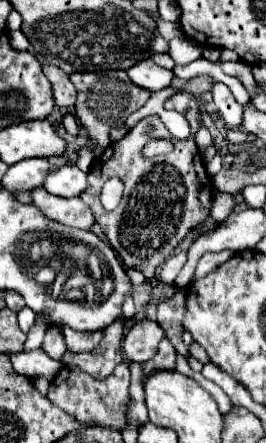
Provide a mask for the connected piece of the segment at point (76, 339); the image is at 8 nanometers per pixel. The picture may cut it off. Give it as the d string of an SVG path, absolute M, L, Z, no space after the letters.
M65 328L63 330L63 336L65 336L65 344L67 344L67 350L69 352L89 352L93 350L101 338L103 338L103 332L75 332L71 328Z

